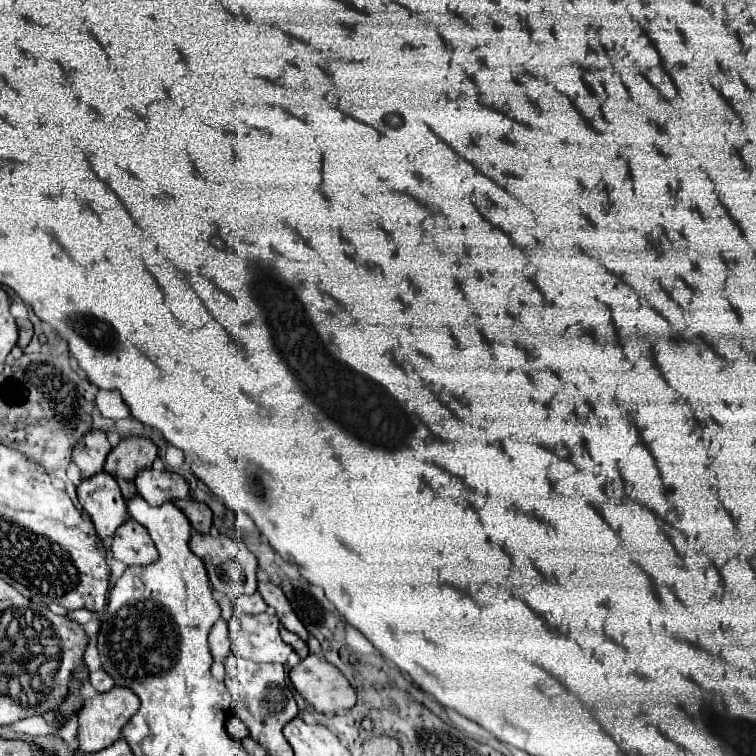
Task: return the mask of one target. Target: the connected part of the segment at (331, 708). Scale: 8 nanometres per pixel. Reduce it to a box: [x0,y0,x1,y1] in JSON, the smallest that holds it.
[290,655,356,713]

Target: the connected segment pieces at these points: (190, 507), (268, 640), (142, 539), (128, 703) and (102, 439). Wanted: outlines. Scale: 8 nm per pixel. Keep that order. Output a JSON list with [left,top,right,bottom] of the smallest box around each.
[[174,499,212,533],[228,613,292,663],[110,519,158,565],[78,685,140,753],[72,431,110,477]]

